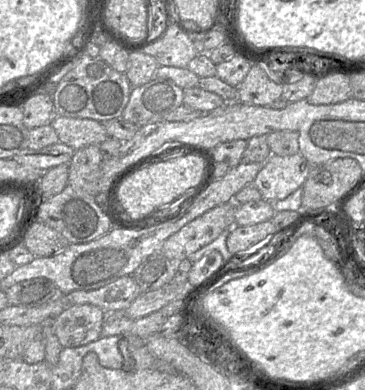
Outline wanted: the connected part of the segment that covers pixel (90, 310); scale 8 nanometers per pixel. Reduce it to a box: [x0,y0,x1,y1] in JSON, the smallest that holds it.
[54,304,105,348]

